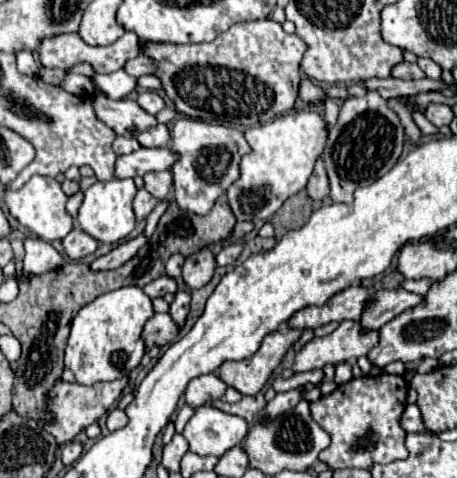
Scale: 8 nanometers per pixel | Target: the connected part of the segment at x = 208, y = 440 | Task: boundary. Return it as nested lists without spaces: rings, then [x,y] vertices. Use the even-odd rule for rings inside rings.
[[[211,405],[199,407],[183,431],[189,451],[215,457],[221,457],[225,451],[239,445],[245,435],[247,423],[241,417],[223,413]]]

